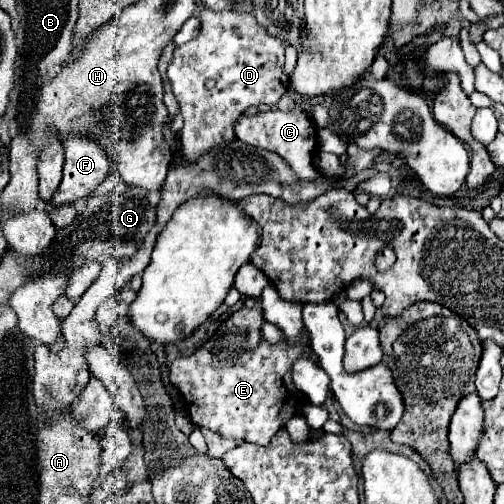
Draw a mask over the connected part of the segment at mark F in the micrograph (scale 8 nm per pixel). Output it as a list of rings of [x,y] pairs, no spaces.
[[[67,138],[65,146],[65,168],[63,168],[63,180],[57,188],[51,206],[63,206],[71,200],[87,198],[91,190],[95,190],[101,180],[105,180],[111,158],[105,154],[105,150],[87,138]]]

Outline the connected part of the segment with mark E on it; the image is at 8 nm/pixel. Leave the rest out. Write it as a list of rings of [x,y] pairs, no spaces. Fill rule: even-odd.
[[[255,300],[253,308],[241,308],[235,314],[231,314],[225,322],[219,324],[215,334],[191,356],[179,356],[171,362],[171,382],[179,388],[181,394],[191,394],[191,400],[187,402],[187,412],[191,416],[191,422],[201,428],[209,428],[223,438],[231,438],[237,442],[257,442],[257,446],[267,446],[271,436],[283,428],[283,424],[293,418],[295,414],[303,414],[305,396],[301,390],[295,388],[291,374],[293,374],[293,360],[307,356],[317,364],[317,358],[313,358],[313,350],[309,350],[309,332],[303,330],[301,338],[295,344],[279,342],[269,344],[261,336],[261,326],[265,324],[265,318],[261,318],[261,300]]]

